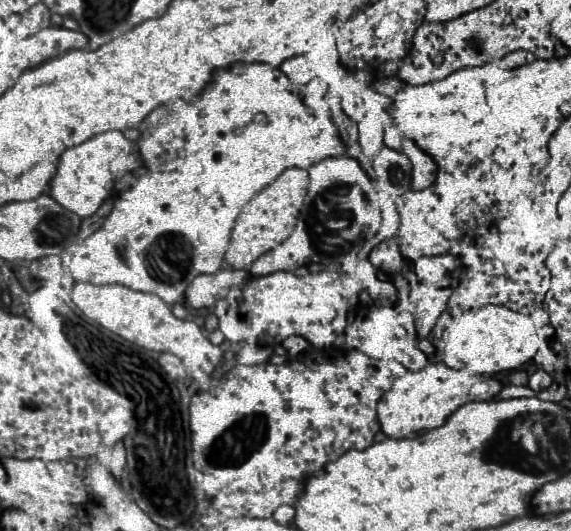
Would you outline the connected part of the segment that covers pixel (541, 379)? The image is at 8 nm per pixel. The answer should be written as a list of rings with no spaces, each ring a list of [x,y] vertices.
[[[535,370],[535,372],[529,376],[529,386],[531,386],[535,392],[539,392],[539,390],[551,386],[551,384],[553,384],[553,378],[551,378],[545,370]]]

